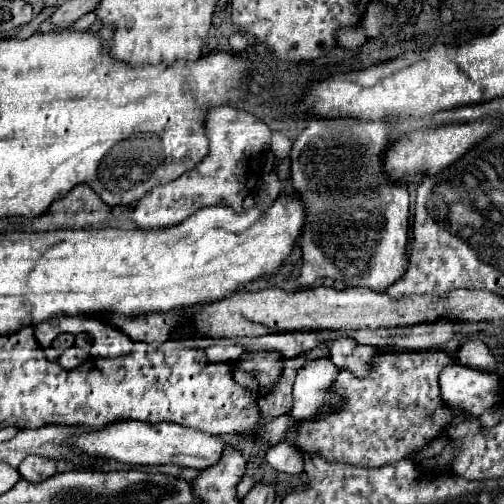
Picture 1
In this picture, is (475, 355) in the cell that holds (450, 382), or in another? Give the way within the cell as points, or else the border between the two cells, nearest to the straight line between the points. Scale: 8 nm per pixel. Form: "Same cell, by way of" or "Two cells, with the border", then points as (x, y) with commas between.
Two cells, with the border (457, 362), (462, 363), (462, 365), (467, 365), (471, 368), (478, 368), (479, 370), (488, 370), (495, 372)

